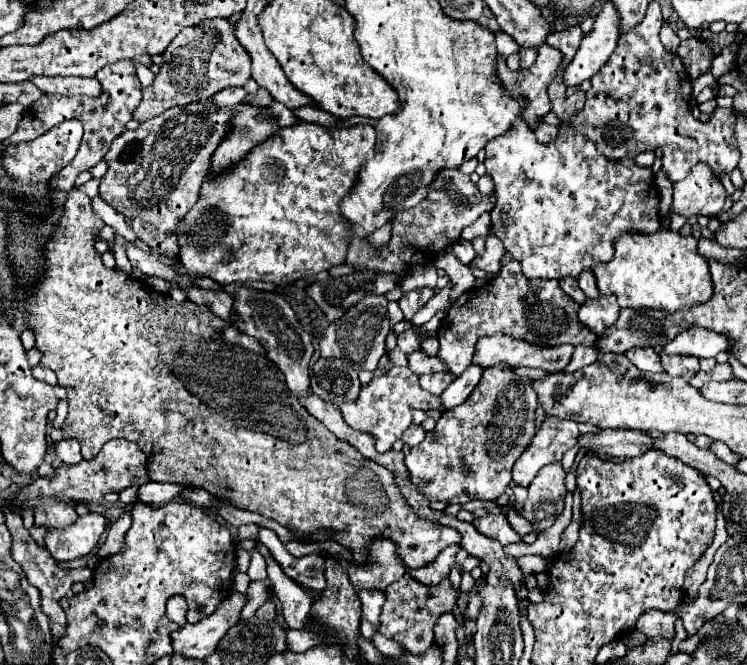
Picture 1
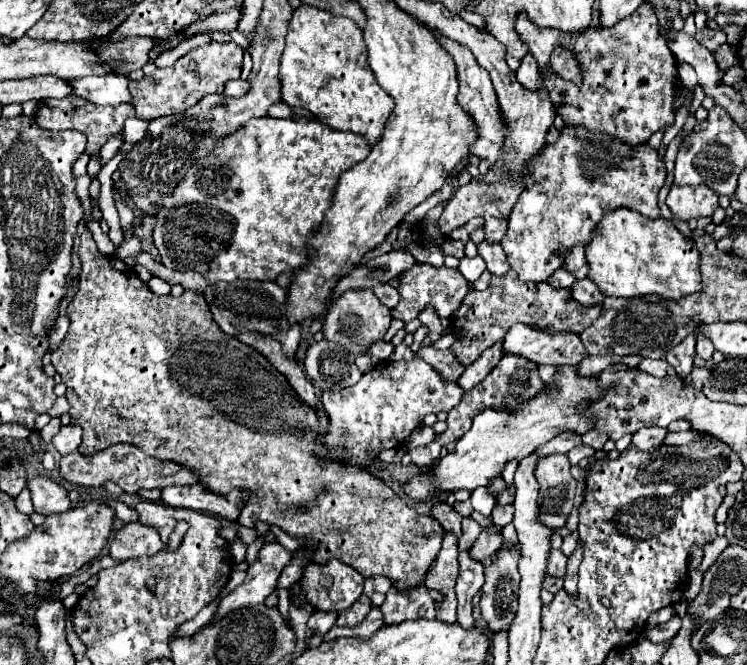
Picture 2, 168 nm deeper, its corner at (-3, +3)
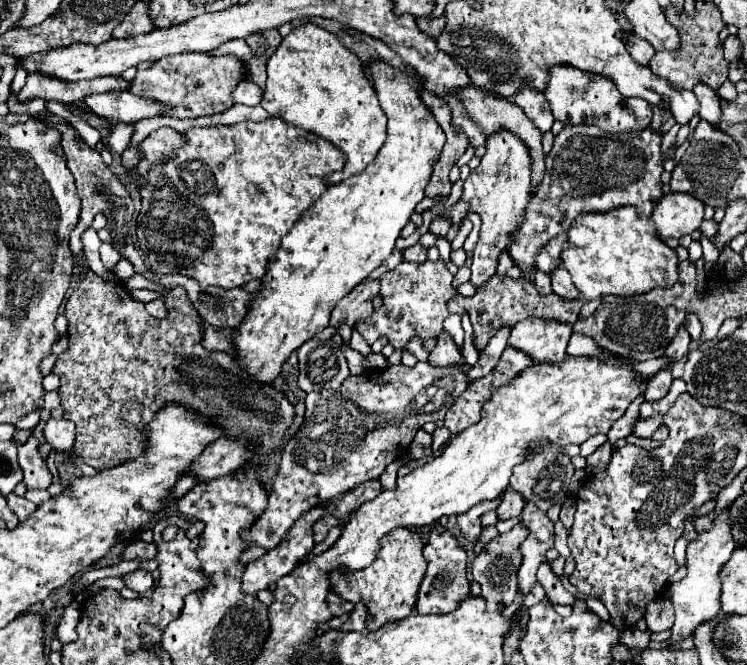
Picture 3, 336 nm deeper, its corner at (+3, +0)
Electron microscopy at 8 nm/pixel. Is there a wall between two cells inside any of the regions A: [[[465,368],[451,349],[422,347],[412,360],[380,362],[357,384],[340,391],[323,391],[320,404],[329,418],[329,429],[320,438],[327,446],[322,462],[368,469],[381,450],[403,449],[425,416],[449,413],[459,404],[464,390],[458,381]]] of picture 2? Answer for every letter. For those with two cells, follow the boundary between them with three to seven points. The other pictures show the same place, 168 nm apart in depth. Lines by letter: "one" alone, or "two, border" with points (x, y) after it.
A: two, border (417, 355), (426, 361), (444, 380), (457, 382)

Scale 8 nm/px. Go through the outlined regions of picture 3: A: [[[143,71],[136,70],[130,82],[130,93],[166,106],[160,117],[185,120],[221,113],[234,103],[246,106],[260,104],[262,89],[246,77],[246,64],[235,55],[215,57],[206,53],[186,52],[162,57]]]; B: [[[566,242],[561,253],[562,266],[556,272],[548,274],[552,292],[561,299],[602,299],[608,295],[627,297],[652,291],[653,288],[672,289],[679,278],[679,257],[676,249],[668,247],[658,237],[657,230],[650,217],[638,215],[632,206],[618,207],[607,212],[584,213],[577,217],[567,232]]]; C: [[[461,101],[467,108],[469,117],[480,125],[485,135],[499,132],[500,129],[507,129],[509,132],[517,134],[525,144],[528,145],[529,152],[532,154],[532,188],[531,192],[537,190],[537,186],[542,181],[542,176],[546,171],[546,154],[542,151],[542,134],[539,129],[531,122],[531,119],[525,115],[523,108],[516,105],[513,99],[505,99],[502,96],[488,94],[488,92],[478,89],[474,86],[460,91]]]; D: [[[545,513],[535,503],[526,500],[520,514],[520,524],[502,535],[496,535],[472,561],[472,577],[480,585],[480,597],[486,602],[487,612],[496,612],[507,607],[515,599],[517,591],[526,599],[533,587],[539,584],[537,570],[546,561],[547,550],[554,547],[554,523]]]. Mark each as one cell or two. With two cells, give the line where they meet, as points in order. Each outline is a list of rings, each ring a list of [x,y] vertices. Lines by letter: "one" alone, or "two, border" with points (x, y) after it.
A: two, border (246, 78), (243, 78), (234, 87), (231, 94), (234, 102)
B: two, border (561, 267), (569, 274), (581, 298)
C: one
D: two, border (519, 524), (525, 527), (527, 533), (518, 545), (521, 555), (516, 573), (518, 590)

